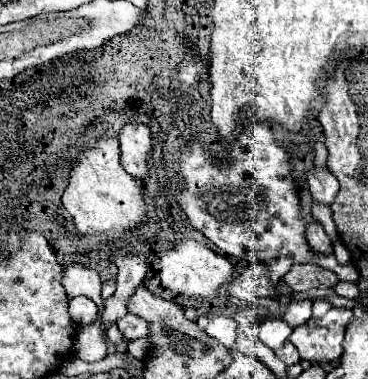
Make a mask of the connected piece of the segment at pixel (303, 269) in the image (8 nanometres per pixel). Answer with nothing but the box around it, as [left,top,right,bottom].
[285,263,339,291]

